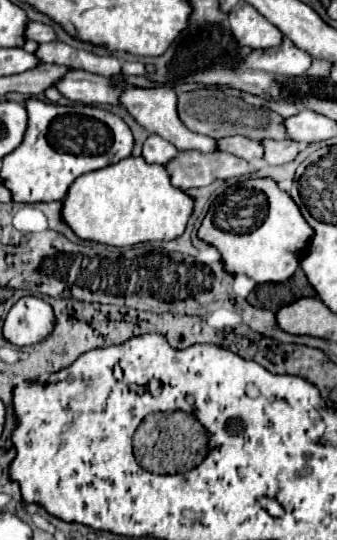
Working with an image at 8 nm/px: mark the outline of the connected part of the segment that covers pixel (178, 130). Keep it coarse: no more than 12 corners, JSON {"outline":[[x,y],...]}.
{"outline":[[127,86],[119,104],[177,150],[217,150],[177,116],[173,90]]}

